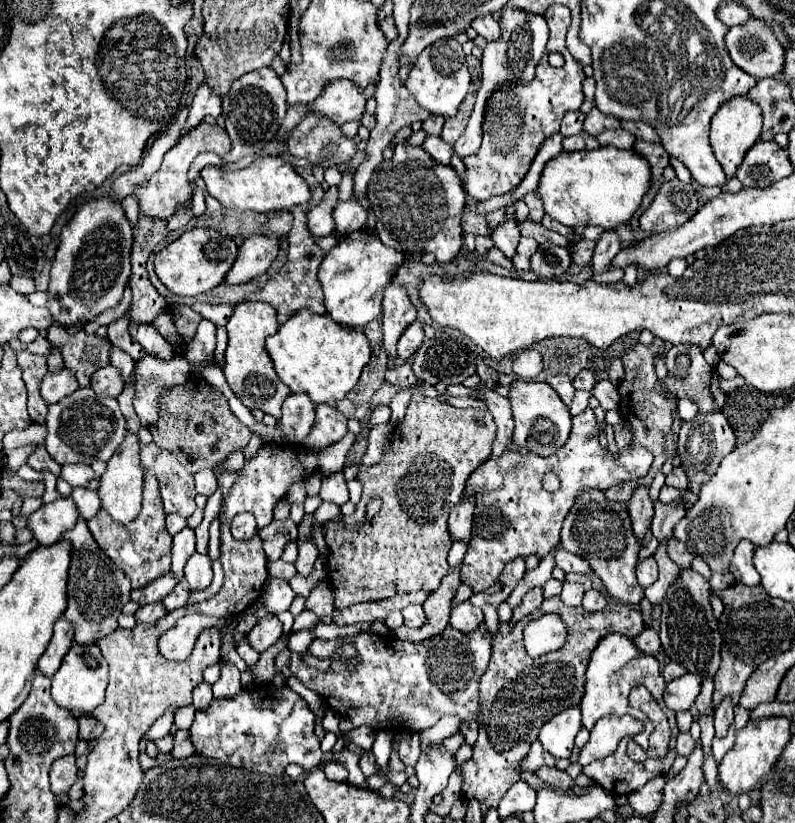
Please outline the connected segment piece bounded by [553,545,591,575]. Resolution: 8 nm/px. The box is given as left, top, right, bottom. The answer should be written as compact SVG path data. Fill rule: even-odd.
M555 545L553 555L555 555L555 565L557 565L559 569L563 569L565 573L575 571L575 573L585 575L585 573L589 573L589 571L591 571L591 567L587 565L587 561L583 561L583 557L579 557L579 555L573 555L573 553L565 551L561 545Z

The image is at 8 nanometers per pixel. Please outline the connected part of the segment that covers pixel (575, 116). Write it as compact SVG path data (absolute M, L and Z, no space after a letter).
M581 111L575 113L567 113L567 117L563 117L563 125L561 125L561 135L563 137L571 137L571 135L579 135L583 131L583 119L585 115Z

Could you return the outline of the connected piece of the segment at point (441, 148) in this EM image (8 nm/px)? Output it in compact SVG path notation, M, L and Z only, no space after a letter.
M427 137L423 143L423 149L441 165L449 165L449 159L453 155L453 147L449 143L445 143L441 137Z

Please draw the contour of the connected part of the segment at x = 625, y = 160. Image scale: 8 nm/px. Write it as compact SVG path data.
M599 147L593 151L561 153L559 157L547 161L539 179L537 195L543 201L545 213L553 221L567 227L601 225L605 229L615 229L633 217L649 189L649 181L649 163L633 149L625 151L615 147Z

